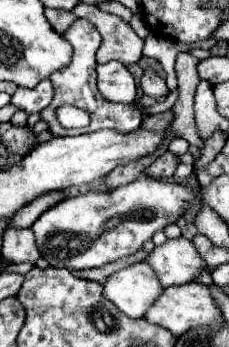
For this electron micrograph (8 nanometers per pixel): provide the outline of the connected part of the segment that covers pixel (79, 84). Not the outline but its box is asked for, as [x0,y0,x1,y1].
[40,18,142,136]

